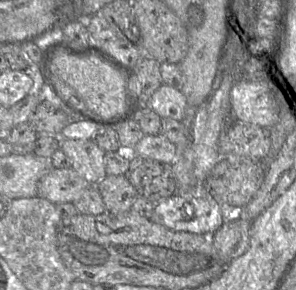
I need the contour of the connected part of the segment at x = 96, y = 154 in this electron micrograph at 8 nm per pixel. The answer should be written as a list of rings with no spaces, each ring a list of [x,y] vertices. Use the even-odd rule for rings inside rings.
[[[59,137],[59,148],[68,157],[70,167],[90,185],[97,185],[106,177],[105,151],[94,141]]]

